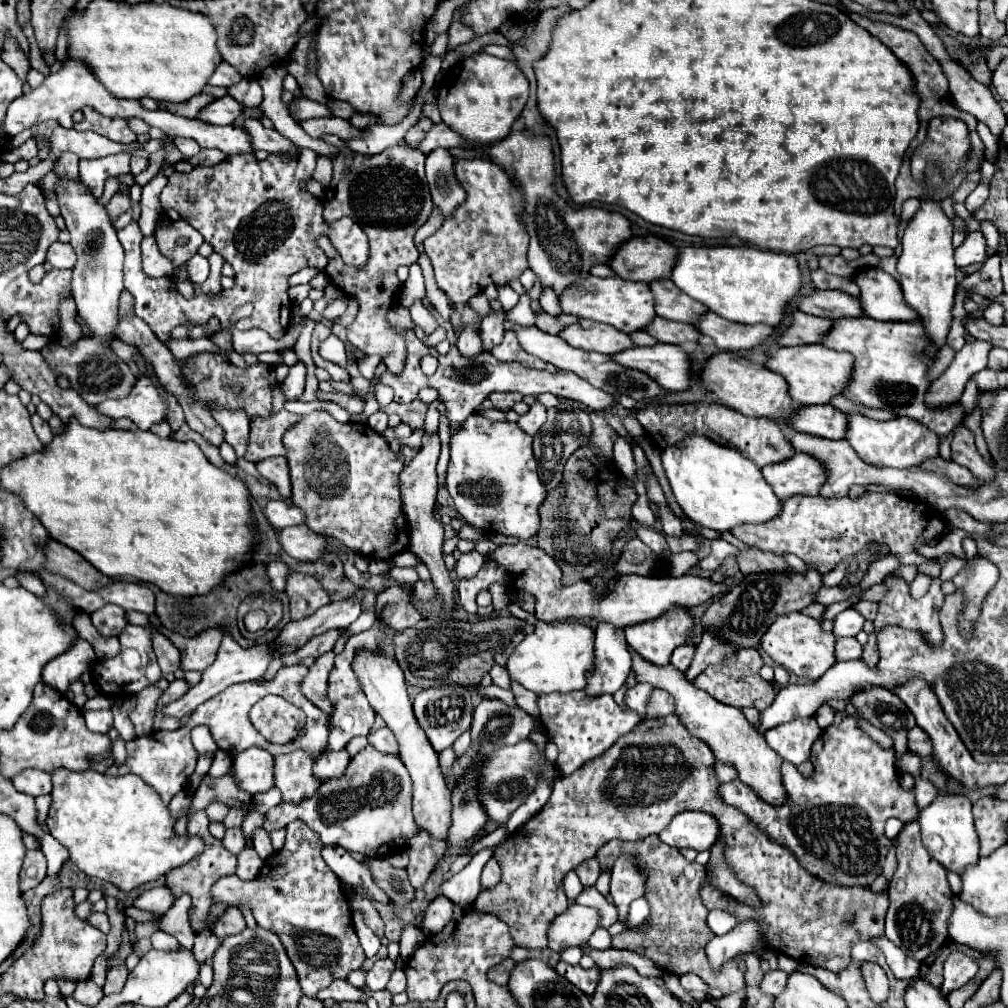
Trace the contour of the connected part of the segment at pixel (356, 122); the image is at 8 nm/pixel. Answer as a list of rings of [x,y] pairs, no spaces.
[[[355,112],[355,114],[349,118],[349,122],[351,122],[355,128],[365,130],[365,128],[373,126],[373,124],[377,122],[377,118],[375,118],[375,116],[371,116],[371,114],[359,114],[359,112]]]

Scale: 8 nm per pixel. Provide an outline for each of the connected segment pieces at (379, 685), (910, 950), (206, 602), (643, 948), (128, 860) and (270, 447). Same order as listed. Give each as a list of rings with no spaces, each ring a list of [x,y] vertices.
[[[357,650],[355,654],[355,668],[353,668],[371,708],[385,720],[385,724],[393,730],[397,742],[401,760],[405,762],[405,768],[411,774],[413,780],[413,816],[419,830],[425,830],[431,838],[447,840],[449,838],[449,826],[451,826],[451,790],[441,774],[437,752],[433,746],[429,746],[429,740],[425,738],[425,732],[415,720],[413,706],[407,694],[405,678],[401,668],[397,666],[397,660],[383,654],[381,650]]]
[[[917,820],[908,822],[897,836],[899,866],[889,884],[891,906],[885,920],[885,936],[909,958],[923,962],[947,942],[947,918],[951,916],[951,888],[945,868],[925,850]]]
[[[255,562],[255,564],[249,564],[245,566],[243,570],[239,570],[237,574],[231,574],[229,580],[225,582],[225,586],[219,586],[215,590],[211,590],[209,594],[203,594],[203,596],[173,596],[173,594],[165,594],[161,592],[157,586],[149,586],[157,598],[157,608],[155,608],[155,614],[159,618],[159,622],[181,634],[181,636],[187,636],[187,638],[195,638],[199,636],[201,632],[209,630],[209,628],[219,628],[219,630],[229,630],[229,634],[233,636],[233,640],[237,644],[241,644],[243,648],[249,648],[253,646],[255,642],[243,638],[237,630],[237,622],[235,622],[235,616],[237,616],[237,606],[249,596],[249,594],[255,594],[255,592],[269,592],[271,590],[271,582],[269,582],[269,576],[267,576],[267,562]]]
[[[649,836],[637,842],[611,840],[597,852],[597,858],[601,862],[601,868],[607,870],[623,854],[635,854],[645,866],[645,874],[647,874],[645,898],[649,900],[649,906],[651,906],[651,916],[649,916],[651,928],[645,932],[621,932],[611,938],[611,946],[645,954],[645,958],[657,962],[657,966],[661,966],[663,972],[671,972],[677,976],[693,972],[709,988],[719,990],[721,994],[733,994],[741,990],[745,986],[745,980],[735,960],[727,962],[725,968],[721,968],[721,972],[715,974],[709,968],[709,962],[705,958],[705,944],[713,938],[713,932],[709,930],[705,920],[707,908],[703,906],[699,898],[699,886],[701,886],[701,880],[705,878],[705,868],[697,862],[687,862],[677,848],[663,844],[657,836]]]
[[[59,768],[51,776],[53,804],[47,828],[69,850],[71,862],[89,878],[99,878],[123,892],[131,892],[191,862],[205,848],[199,836],[175,832],[177,820],[171,816],[169,806],[133,774],[105,776],[93,770],[75,774]]]
[[[287,410],[269,414],[269,418],[251,418],[251,436],[245,460],[261,462],[273,456],[287,456],[281,438],[289,430],[289,426],[297,424],[299,420],[301,416],[289,414]]]

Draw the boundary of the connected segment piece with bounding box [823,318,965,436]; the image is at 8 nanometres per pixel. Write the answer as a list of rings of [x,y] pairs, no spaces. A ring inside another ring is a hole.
[[[841,318],[835,320],[833,330],[829,330],[829,334],[825,334],[823,340],[827,348],[845,350],[857,358],[853,380],[843,394],[845,398],[861,402],[869,408],[885,408],[895,416],[909,416],[929,426],[941,436],[947,436],[953,428],[957,428],[963,422],[965,410],[959,400],[949,404],[947,408],[927,406],[925,402],[925,392],[929,390],[931,382],[927,378],[929,368],[921,356],[935,356],[935,350],[919,322],[879,322],[873,318]]]

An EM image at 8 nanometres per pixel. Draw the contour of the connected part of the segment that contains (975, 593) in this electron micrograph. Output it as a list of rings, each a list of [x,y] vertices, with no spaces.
[[[973,558],[965,564],[965,568],[953,578],[953,584],[965,592],[965,612],[961,614],[961,632],[971,634],[973,624],[979,616],[981,602],[985,600],[987,592],[997,582],[997,566],[989,560]]]

